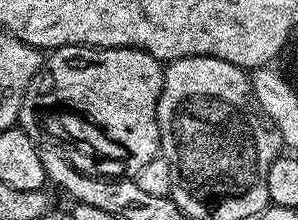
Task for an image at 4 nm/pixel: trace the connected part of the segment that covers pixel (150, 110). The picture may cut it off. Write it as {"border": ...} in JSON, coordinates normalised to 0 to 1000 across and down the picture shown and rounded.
{"border":[[[205,209],[198,227],[171,227],[151,250],[141,305],[107,345],[60,514],[57,568],[101,600],[111,595],[114,514],[124,500],[211,500],[208,573],[228,623],[262,645],[289,641],[329,700],[359,700],[369,718],[409,714],[436,782],[456,782],[483,764],[497,727],[537,700],[544,641],[523,491],[544,414],[547,314],[534,268],[480,227],[450,227],[440,209]]]}

